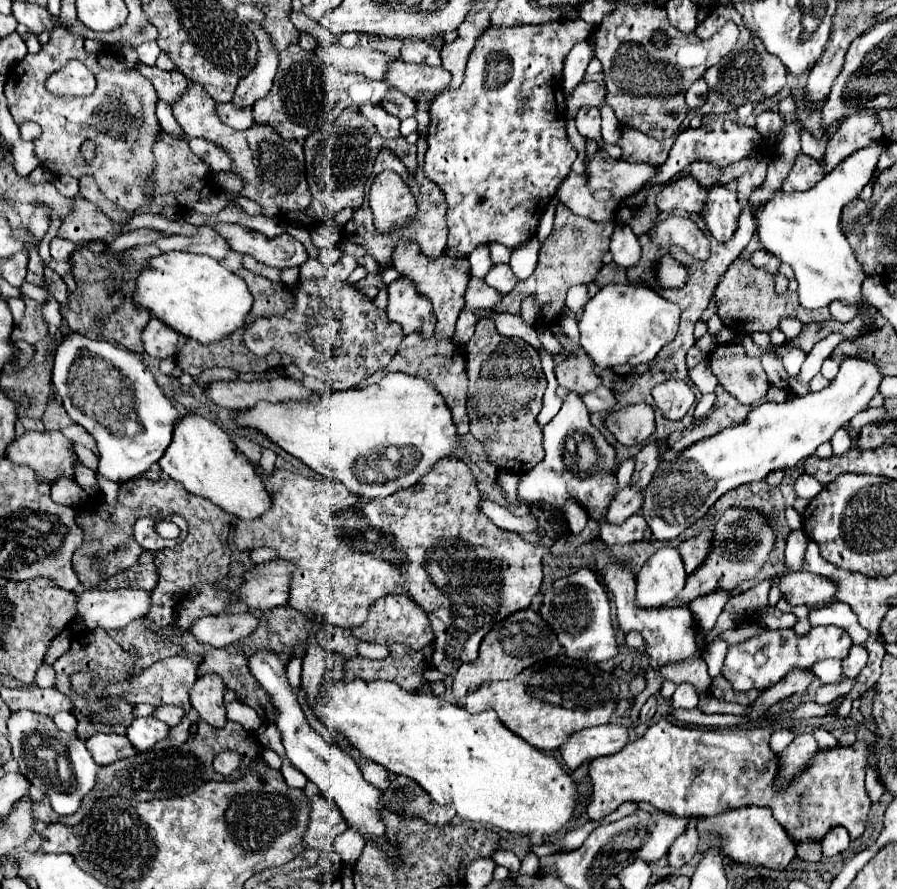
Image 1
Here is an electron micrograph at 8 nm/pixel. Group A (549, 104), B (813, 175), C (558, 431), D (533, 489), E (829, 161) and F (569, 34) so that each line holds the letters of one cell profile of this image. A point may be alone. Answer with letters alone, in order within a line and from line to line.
A F
B
C D
E

